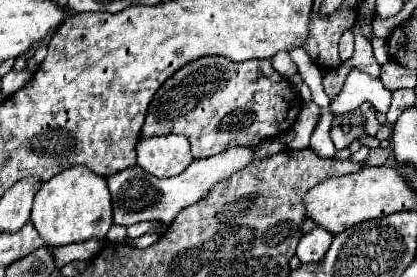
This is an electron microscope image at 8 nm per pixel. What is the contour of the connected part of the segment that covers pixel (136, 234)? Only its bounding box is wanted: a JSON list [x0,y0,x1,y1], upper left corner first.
[126,222,158,238]

